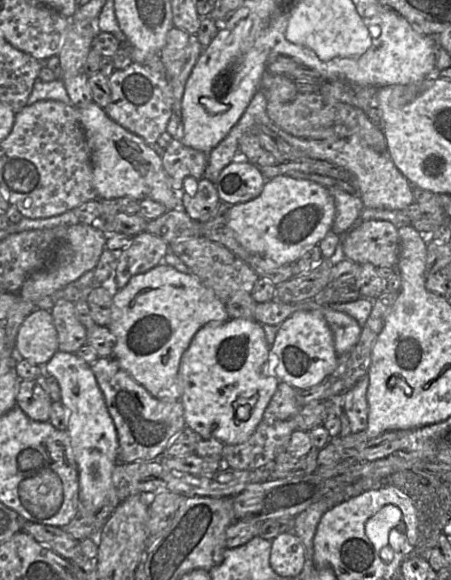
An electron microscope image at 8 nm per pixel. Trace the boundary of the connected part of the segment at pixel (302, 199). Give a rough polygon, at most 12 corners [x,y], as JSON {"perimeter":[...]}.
{"perimeter":[[280,175],[231,205],[246,250],[293,264],[332,230],[328,188]]}

